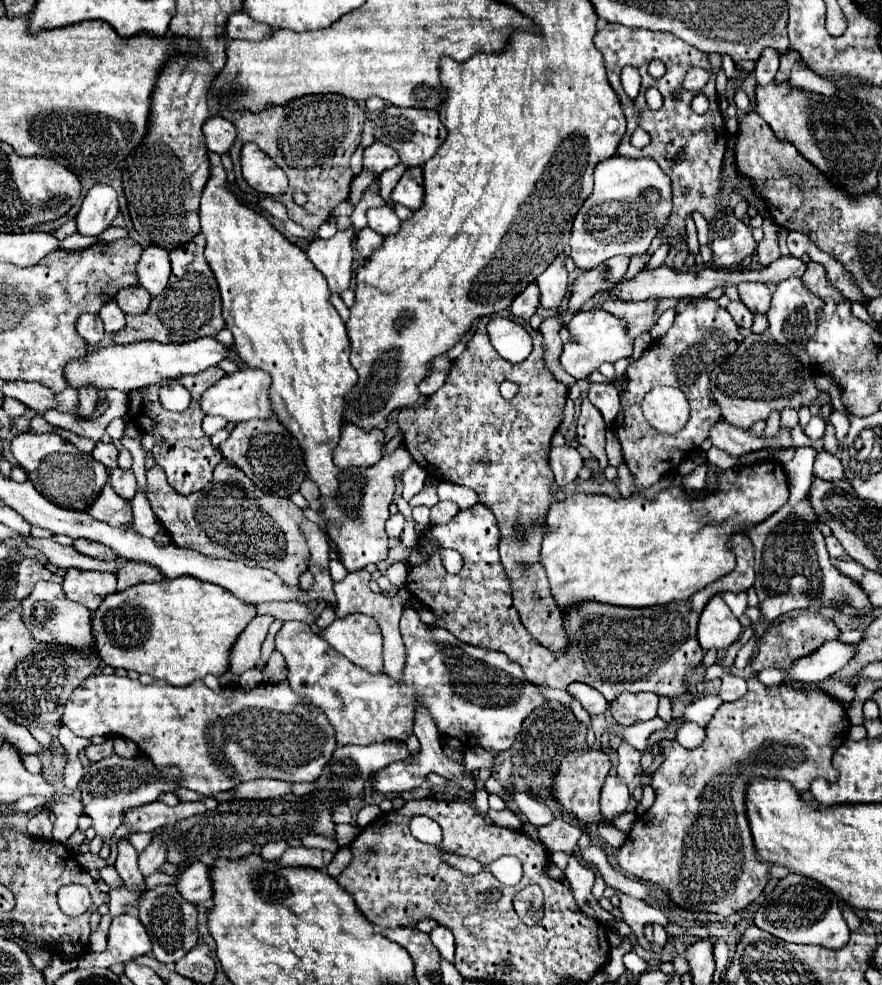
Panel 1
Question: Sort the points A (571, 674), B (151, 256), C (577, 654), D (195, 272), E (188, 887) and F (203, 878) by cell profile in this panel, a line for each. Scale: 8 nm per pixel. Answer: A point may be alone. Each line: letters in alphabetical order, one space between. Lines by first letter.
A C
B
D
E F

